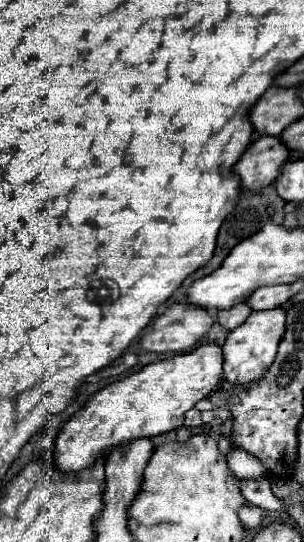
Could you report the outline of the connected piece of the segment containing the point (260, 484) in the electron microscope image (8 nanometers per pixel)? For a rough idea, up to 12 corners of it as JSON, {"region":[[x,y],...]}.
{"region":[[269,479],[241,481],[241,495],[267,511],[285,509]]}

